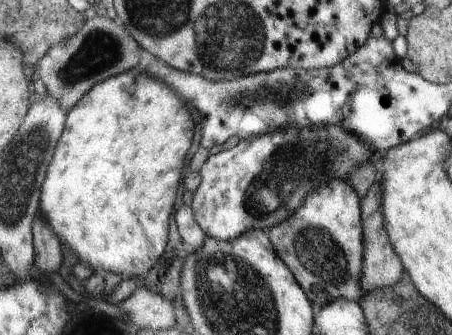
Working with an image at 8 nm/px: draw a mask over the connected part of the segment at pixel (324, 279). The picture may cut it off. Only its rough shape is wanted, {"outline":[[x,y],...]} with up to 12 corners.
{"outline":[[343,179],[267,230],[315,309],[359,301],[360,198]]}

